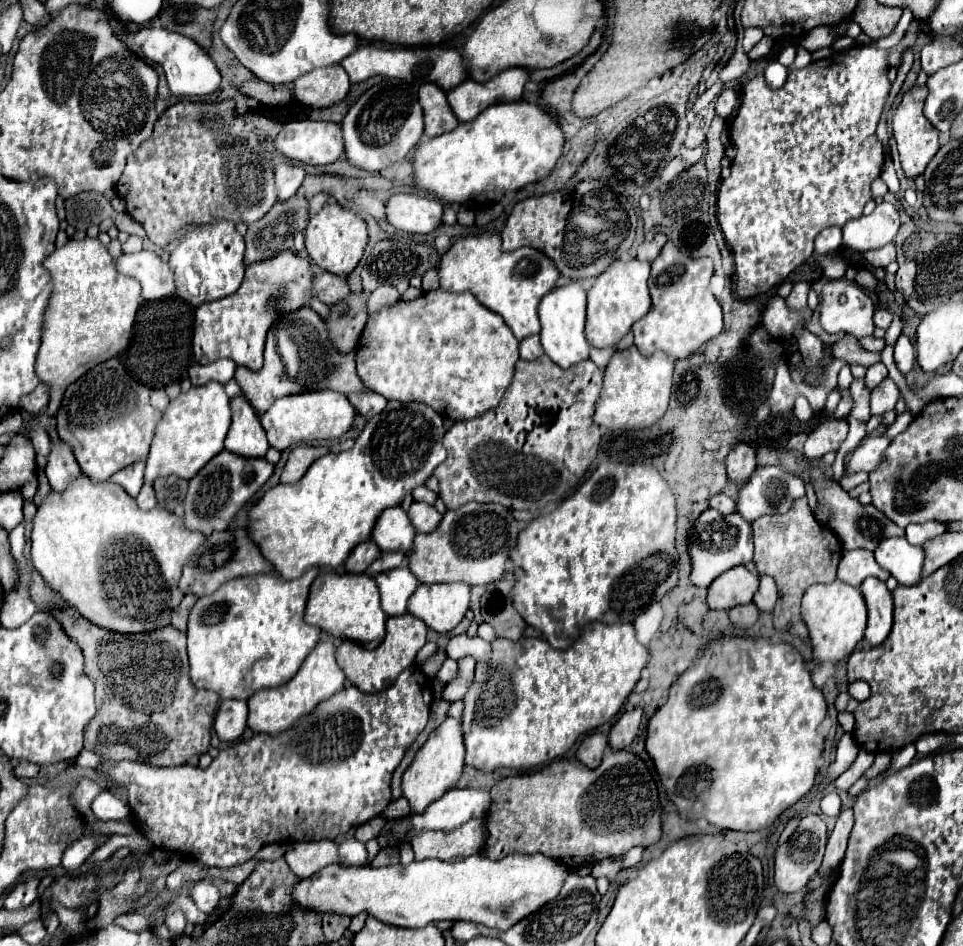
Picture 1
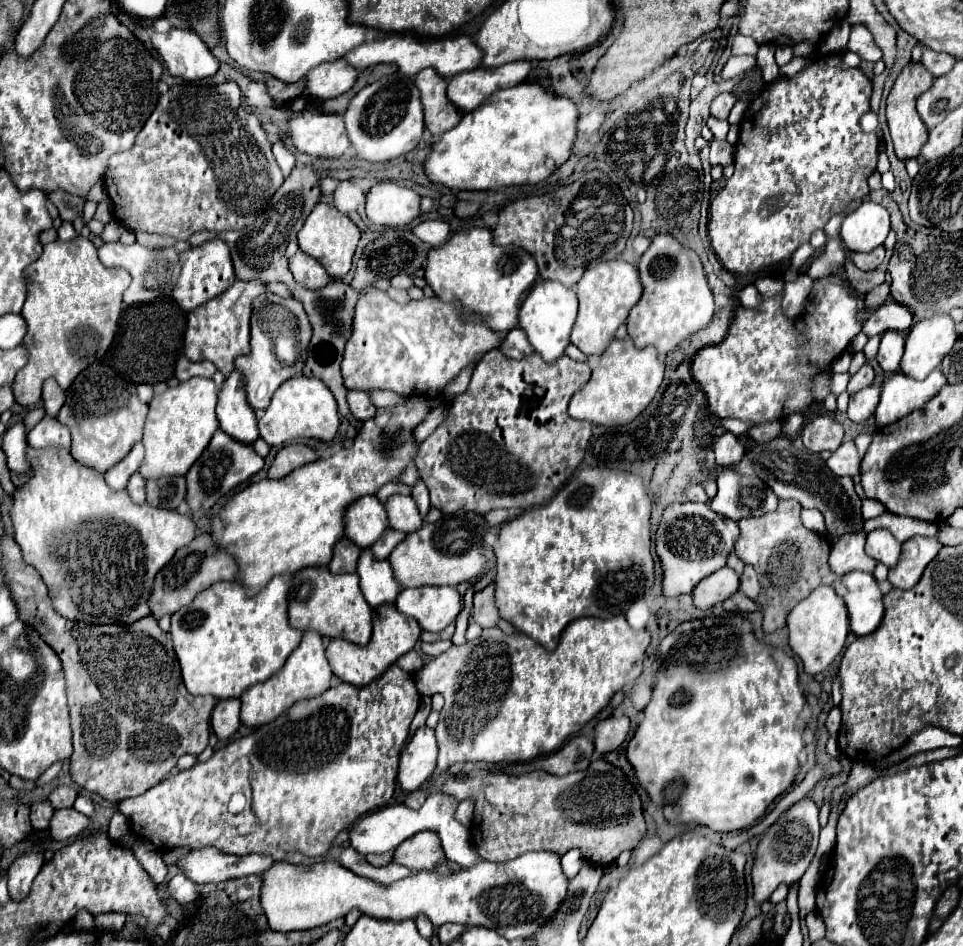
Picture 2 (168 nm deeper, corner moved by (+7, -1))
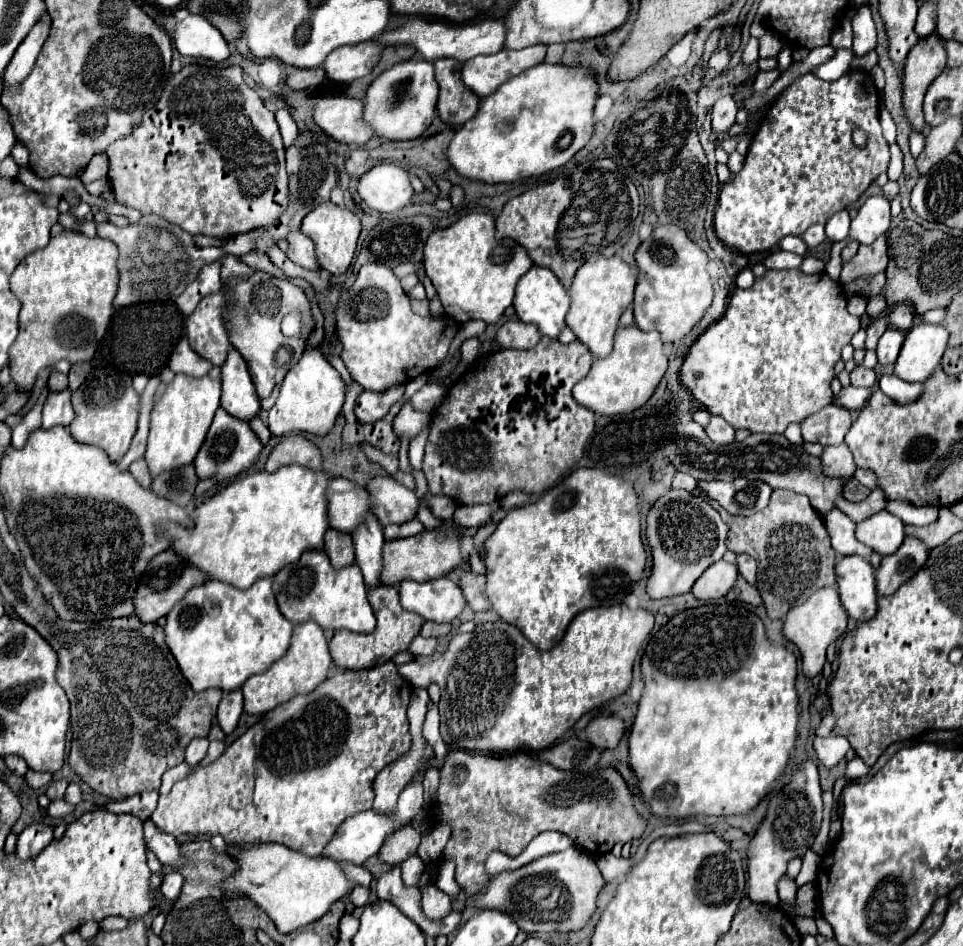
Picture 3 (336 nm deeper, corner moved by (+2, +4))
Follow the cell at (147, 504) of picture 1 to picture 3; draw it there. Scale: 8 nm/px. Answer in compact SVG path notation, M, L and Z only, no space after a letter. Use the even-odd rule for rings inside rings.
M143 458L135 460L131 466L129 466L129 472L133 474L133 478L143 486L143 488L149 488L151 486L151 474L147 470L147 462Z

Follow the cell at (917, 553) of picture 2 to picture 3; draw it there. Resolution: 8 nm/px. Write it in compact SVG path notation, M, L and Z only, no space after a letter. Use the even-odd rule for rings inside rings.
M907 536L901 548L895 554L889 554L881 560L879 568L875 570L875 584L879 596L893 594L905 580L909 580L927 560L927 548L921 540Z

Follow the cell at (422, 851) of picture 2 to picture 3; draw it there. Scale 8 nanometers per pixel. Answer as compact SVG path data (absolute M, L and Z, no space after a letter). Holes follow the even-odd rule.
M407 824L401 828L401 832L393 832L391 836L387 836L377 856L381 862L395 866L407 856L417 854L417 848L419 848L419 832L411 824Z

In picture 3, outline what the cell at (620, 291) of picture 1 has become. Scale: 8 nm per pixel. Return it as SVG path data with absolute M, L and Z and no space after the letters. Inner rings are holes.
M619 256L611 258L597 258L593 262L585 262L569 288L569 298L571 298L571 308L567 312L567 326L573 330L573 334L597 356L605 358L609 356L613 348L613 336L617 330L619 316L627 306L631 306L634 298L634 290L637 284L639 269L637 266L625 264Z

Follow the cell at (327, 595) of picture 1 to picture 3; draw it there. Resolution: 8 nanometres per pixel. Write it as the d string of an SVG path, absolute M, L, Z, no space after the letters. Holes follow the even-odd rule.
M307 550L299 562L289 564L273 576L273 592L281 614L301 624L307 620L317 622L323 630L353 630L369 634L375 628L375 616L367 602L367 586L357 564L335 570L323 550Z

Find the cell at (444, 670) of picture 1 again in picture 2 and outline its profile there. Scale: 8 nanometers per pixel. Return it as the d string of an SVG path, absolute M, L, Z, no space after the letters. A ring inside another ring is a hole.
M616 615L610 619L582 617L572 621L572 625L564 629L556 651L546 651L524 633L506 635L498 627L484 629L478 639L468 641L466 645L452 645L446 653L438 655L416 673L416 687L420 693L442 693L446 699L444 709L440 711L440 723L436 727L440 757L432 781L444 775L454 763L516 763L556 753L566 739L576 735L610 703L612 695L618 693L628 679L640 677L648 643L648 631L634 633L626 617Z

